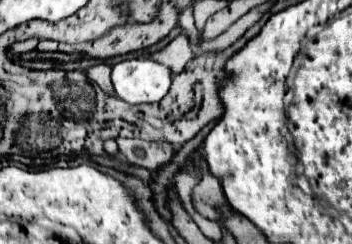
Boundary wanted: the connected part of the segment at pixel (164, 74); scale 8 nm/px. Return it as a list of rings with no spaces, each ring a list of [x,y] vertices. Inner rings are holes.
[[[131,58],[113,66],[115,94],[127,104],[161,102],[171,88],[173,72],[151,58]]]

